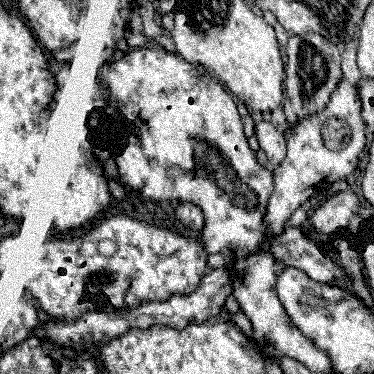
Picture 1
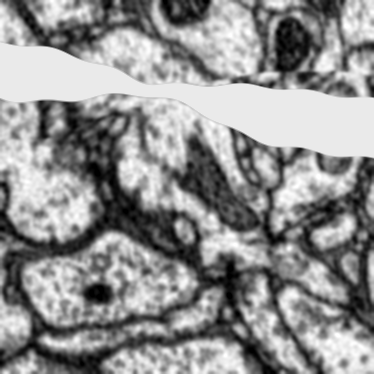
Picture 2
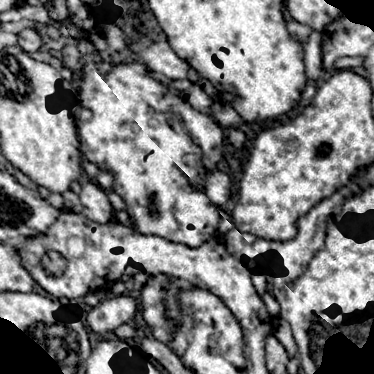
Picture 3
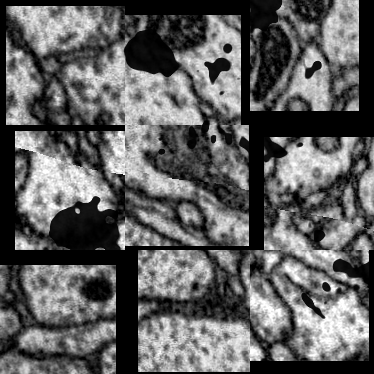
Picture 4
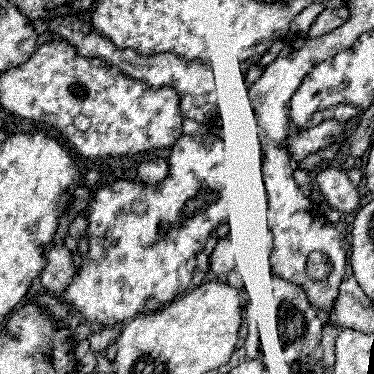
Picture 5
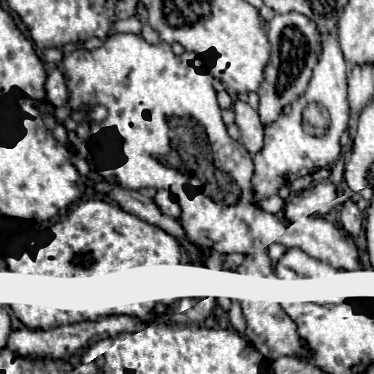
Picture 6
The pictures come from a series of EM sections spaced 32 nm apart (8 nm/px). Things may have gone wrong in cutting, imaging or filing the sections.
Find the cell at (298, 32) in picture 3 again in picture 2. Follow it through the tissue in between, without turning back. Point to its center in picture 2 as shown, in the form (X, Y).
(0, 198)

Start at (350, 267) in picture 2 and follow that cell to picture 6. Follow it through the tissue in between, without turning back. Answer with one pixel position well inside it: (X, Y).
(351, 214)

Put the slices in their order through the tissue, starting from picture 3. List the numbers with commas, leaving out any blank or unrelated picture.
3, 5, 1, 2, 6, 4

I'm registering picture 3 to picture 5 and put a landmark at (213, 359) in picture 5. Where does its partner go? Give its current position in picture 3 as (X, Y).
(7, 142)

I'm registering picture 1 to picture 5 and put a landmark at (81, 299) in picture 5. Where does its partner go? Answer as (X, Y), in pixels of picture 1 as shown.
(125, 70)

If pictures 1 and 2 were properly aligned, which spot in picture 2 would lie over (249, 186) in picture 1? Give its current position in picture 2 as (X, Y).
(241, 203)

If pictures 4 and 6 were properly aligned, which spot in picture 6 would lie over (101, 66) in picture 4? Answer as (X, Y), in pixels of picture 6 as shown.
(97, 58)

